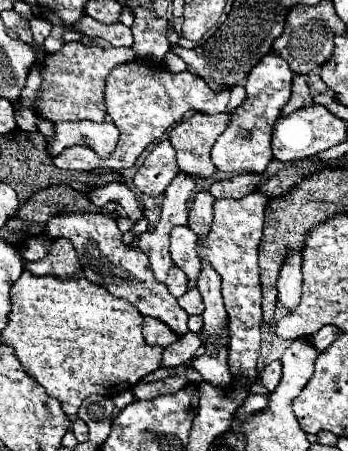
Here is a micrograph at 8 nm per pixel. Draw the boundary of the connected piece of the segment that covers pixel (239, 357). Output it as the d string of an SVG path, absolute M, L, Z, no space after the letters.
M251 192L239 200L217 200L215 218L205 242L197 244L197 252L207 260L223 280L223 298L229 314L229 362L233 378L245 376L247 380L258 375L259 342L261 342L262 287L259 282L257 248L263 236L263 210L267 196Z

